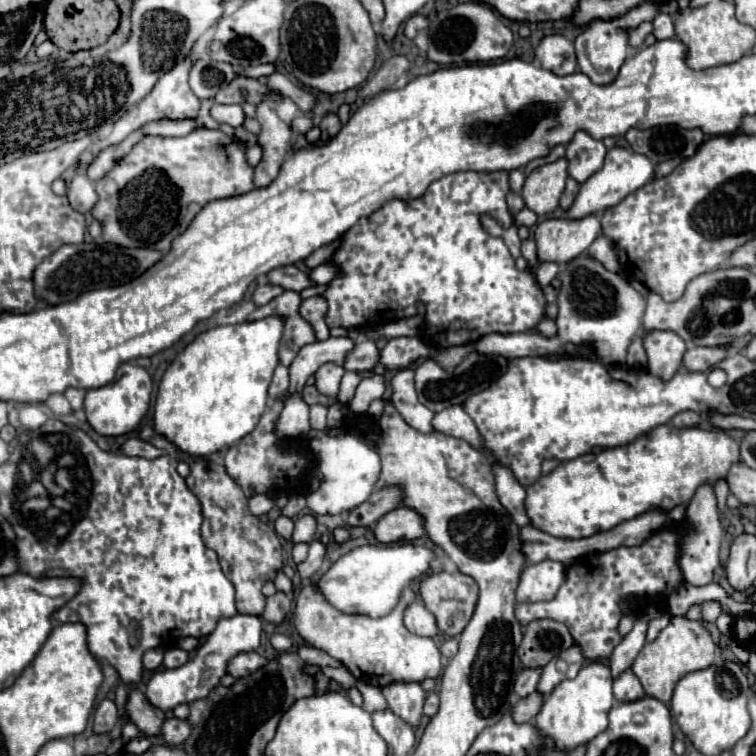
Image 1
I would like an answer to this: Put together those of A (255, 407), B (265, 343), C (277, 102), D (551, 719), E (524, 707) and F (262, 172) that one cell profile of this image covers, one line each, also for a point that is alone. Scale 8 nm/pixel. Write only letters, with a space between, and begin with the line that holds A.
A B
C F
D
E

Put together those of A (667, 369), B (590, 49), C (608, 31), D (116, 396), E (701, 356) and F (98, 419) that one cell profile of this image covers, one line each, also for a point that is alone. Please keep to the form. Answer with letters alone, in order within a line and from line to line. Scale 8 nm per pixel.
A
B C
D F
E

